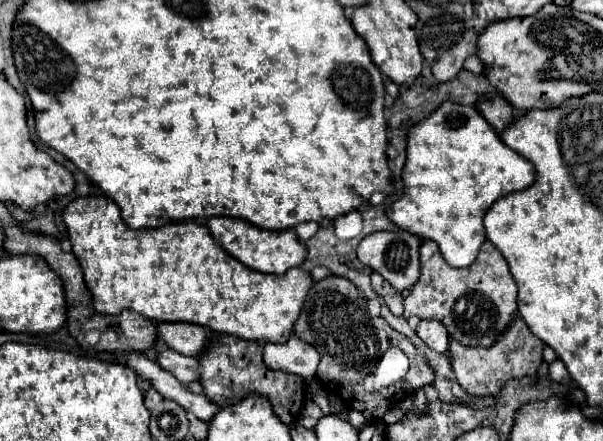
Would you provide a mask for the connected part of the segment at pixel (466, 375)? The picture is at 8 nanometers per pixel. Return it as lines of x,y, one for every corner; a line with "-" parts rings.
516,316
510,326
504,330
504,334
498,336
498,342
482,348
470,348
462,346
456,340
448,342
448,352
452,360
452,370
458,378
458,384
470,394
470,396
494,396
500,392
504,382
508,378
518,378
518,376
536,376
538,366
542,364
542,352
544,352
544,342
536,338
526,322

